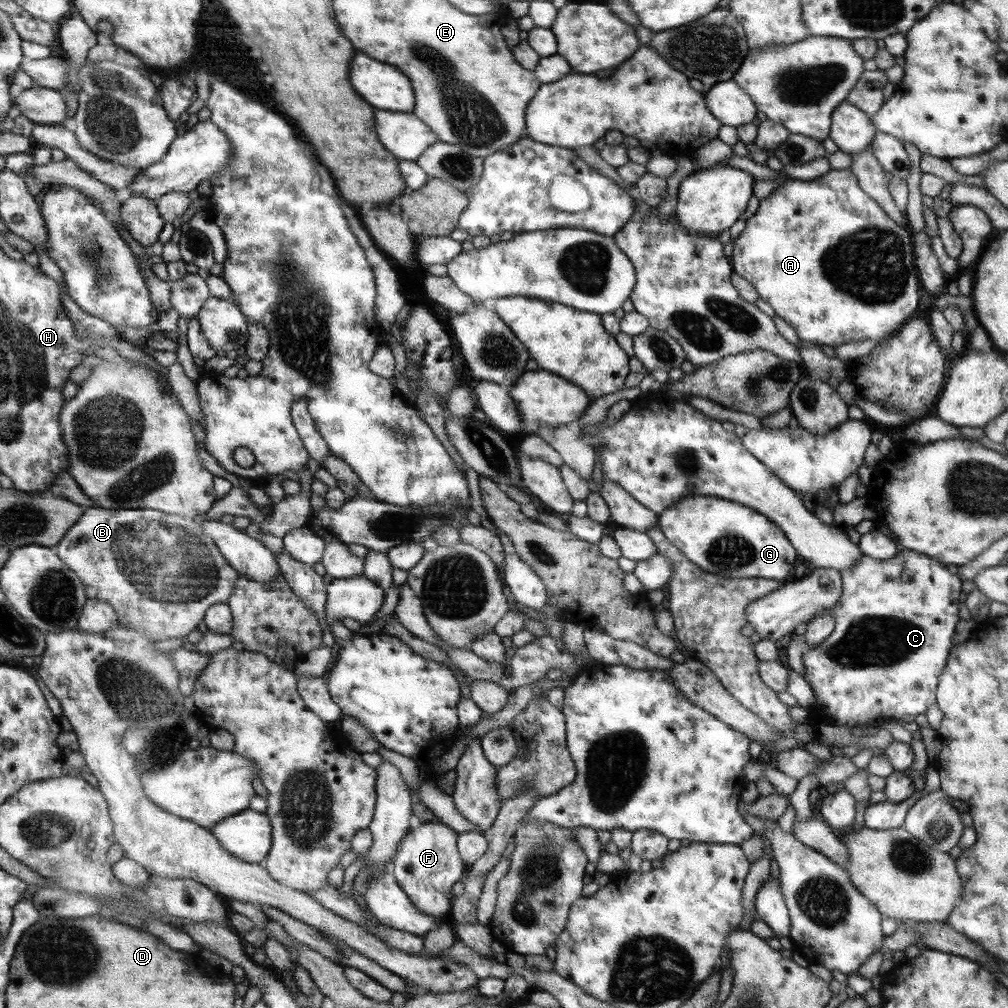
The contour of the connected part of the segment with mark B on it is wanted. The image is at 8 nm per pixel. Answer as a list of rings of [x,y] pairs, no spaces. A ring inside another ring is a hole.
[[[86,507],[84,514],[74,528],[70,529],[68,536],[62,543],[55,548],[58,555],[82,577],[86,584],[87,593],[90,599],[106,600],[110,602],[114,609],[118,611],[122,624],[133,629],[138,629],[143,635],[156,640],[166,640],[168,638],[186,637],[192,630],[196,630],[198,624],[204,619],[205,612],[213,607],[214,604],[227,604],[230,596],[233,595],[234,586],[236,586],[237,578],[240,574],[222,557],[218,546],[214,545],[214,541],[208,535],[202,533],[202,526],[196,524],[192,518],[178,515],[171,515],[159,511],[158,509],[140,509],[140,510],[106,510],[100,507]]]

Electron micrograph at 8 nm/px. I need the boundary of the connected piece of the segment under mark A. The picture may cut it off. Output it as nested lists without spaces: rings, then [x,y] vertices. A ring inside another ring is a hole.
[[[849,168],[830,169],[815,180],[802,181],[788,179],[778,188],[771,191],[768,198],[759,200],[759,206],[755,214],[746,221],[746,226],[740,235],[734,239],[733,260],[734,272],[745,278],[756,290],[762,300],[765,300],[774,309],[775,315],[783,318],[789,326],[796,330],[797,336],[802,341],[813,346],[833,346],[863,339],[883,338],[895,335],[902,330],[904,322],[911,318],[918,306],[918,272],[914,268],[912,256],[912,232],[898,232],[900,225],[891,218],[888,213],[860,186],[857,175]]]

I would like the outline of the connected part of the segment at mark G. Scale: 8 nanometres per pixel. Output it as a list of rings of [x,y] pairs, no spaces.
[[[717,496],[686,497],[658,516],[658,528],[693,564],[726,579],[750,578],[784,581],[796,568],[798,554],[769,517],[757,509]]]

